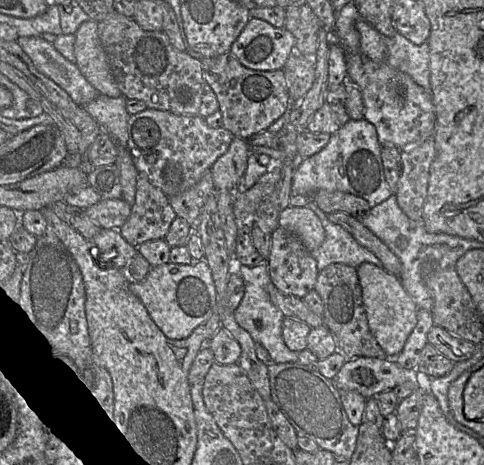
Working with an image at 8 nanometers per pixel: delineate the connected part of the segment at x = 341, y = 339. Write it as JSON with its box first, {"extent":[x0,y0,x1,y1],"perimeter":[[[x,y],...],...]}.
{"extent":[314,263,387,361],"perimeter":[[[341,263],[325,267],[319,272],[314,289],[323,302],[324,324],[335,337],[337,350],[346,361],[357,357],[387,358],[370,331],[356,268]]]}

